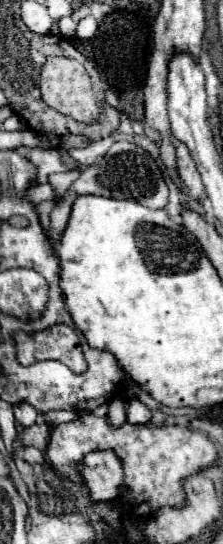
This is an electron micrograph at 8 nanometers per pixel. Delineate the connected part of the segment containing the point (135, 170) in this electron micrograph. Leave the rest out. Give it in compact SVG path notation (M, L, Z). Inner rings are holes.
M116 141L108 153L104 155L104 159L96 165L86 167L80 177L70 185L70 189L66 191L66 195L56 203L56 207L50 213L50 231L48 231L48 241L60 241L68 217L70 217L70 209L72 203L78 195L102 195L102 197L112 197L112 199L134 199L138 203L142 203L144 207L150 209L162 209L168 201L168 187L164 183L162 171L156 167L154 159L150 157L150 153L146 153L142 147L138 147L136 143L130 141Z

